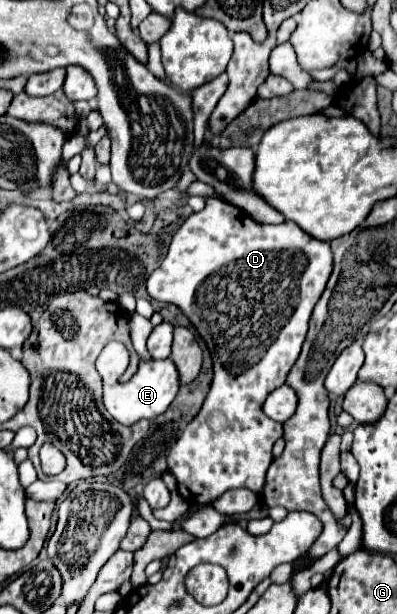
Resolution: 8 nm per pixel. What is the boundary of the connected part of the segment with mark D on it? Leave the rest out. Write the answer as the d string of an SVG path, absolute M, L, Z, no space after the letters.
M207 197L207 207L199 213L191 213L183 225L179 227L179 231L173 235L171 243L169 243L169 253L167 257L161 261L161 265L147 277L145 281L145 287L147 287L147 293L151 295L151 299L159 301L159 303L171 303L175 307L179 307L183 311L183 315L191 321L191 325L197 329L197 333L201 335L201 339L207 343L207 349L209 353L213 355L213 381L211 381L211 387L209 387L209 393L205 397L205 403L201 407L201 411L197 413L197 417L185 427L185 431L179 435L179 439L175 441L175 445L171 447L169 455L167 455L167 467L169 467L169 473L175 477L177 481L177 491L179 495L191 503L191 505L209 505L213 503L217 497L221 497L225 491L229 489L237 489L237 487L247 487L251 489L253 493L261 493L263 485L265 485L265 473L273 461L273 455L271 455L271 449L273 449L273 443L283 435L283 427L279 423L275 423L273 419L269 419L267 415L263 415L261 411L261 405L263 401L267 399L267 395L281 387L285 383L285 377L287 377L287 371L293 367L295 359L299 357L299 351L301 351L301 345L303 345L303 339L307 335L307 323L309 323L309 317L311 317L311 311L315 307L315 303L319 301L325 285L327 285L327 279L333 271L333 253L331 253L331 247L329 243L325 241L319 241L311 235L307 235L303 229L299 229L299 225L291 223L291 221L285 221L281 225L259 225L255 223L243 209L231 205L231 203L225 203L225 201L219 201L219 199L213 199L213 197Z

